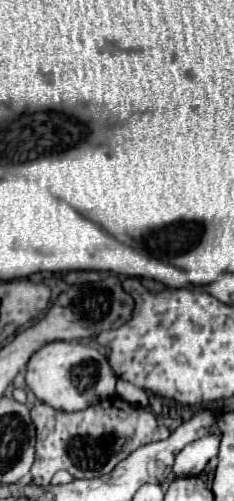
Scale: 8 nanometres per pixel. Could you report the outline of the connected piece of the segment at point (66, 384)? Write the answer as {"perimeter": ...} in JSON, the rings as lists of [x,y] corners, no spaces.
{"perimeter":[[[54,341],[36,351],[28,361],[26,385],[46,405],[74,413],[114,395],[116,375],[108,359],[94,347],[78,341]]]}

